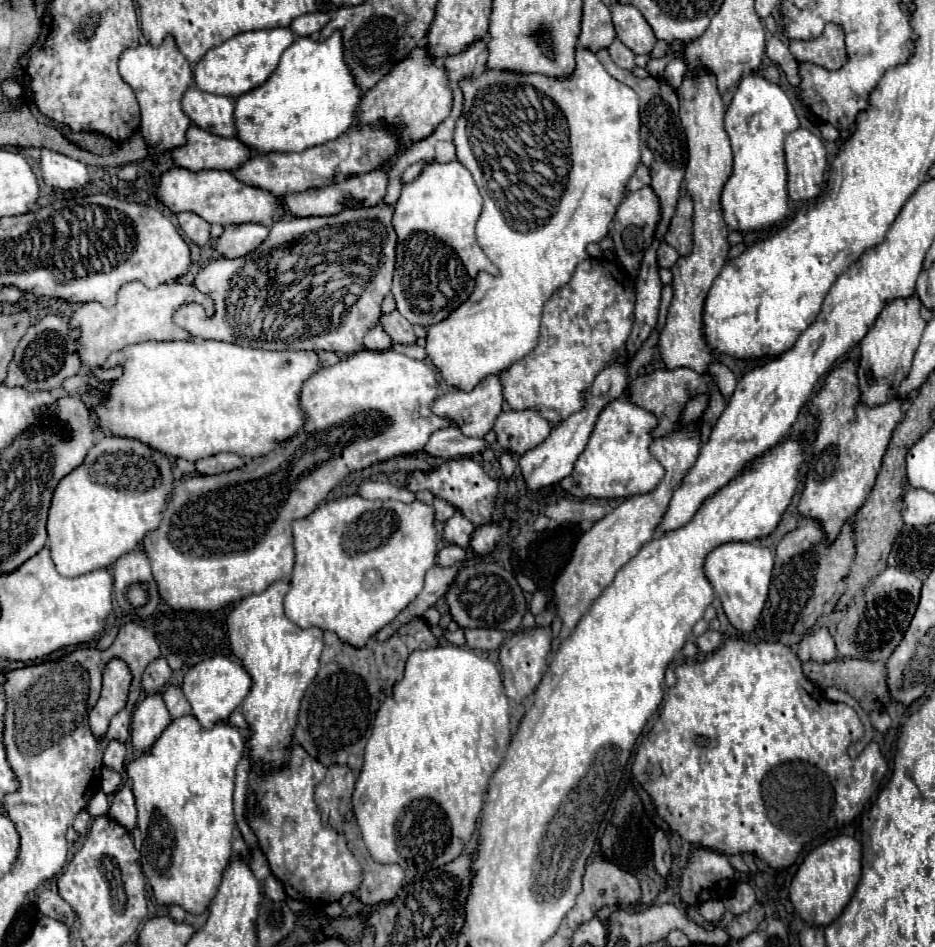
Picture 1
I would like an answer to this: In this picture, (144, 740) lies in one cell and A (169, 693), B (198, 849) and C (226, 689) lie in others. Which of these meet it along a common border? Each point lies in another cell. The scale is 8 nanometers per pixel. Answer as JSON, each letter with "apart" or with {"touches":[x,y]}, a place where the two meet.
{"A":{"touches":[165,706]},"B":{"touches":[156,738]},"C":"apart"}

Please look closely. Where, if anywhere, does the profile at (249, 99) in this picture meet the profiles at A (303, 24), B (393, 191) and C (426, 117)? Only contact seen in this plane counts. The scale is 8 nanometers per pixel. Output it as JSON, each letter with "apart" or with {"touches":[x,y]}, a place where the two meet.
{"A":{"touches":[306,37]},"B":"apart","C":{"touches":[355,109]}}

